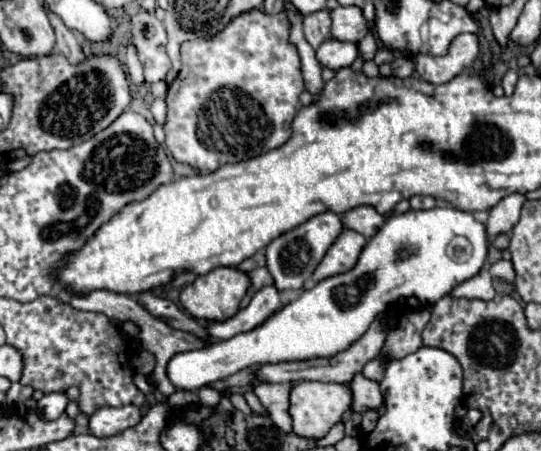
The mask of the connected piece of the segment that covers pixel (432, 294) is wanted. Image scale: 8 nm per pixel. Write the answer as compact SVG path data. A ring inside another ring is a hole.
M446 205L428 211L410 209L400 215L390 215L378 233L368 239L358 263L350 271L326 277L316 287L304 291L264 325L256 327L256 331L240 333L228 341L214 341L208 347L174 355L166 369L168 379L176 389L196 391L250 365L332 357L358 341L372 319L396 303L396 299L416 297L422 305L432 307L456 285L474 277L482 269L486 255L486 225L476 221L470 211ZM454 237L466 237L470 241L472 255L466 261L454 261L446 255L446 247Z

